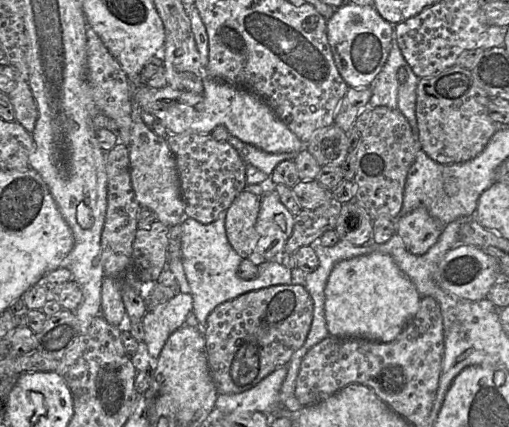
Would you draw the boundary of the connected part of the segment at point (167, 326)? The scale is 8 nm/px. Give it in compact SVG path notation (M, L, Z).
M181 292L145 313L142 318L144 342L153 358L158 359L169 336L185 324L190 312L193 312L192 295Z

